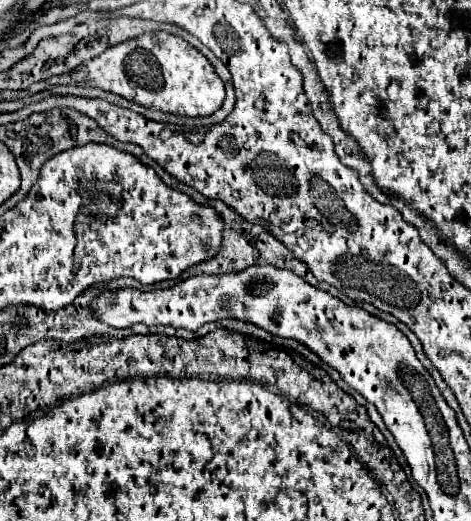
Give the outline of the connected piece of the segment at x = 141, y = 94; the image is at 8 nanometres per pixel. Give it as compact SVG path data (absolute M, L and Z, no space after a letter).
M166 31L144 33L142 37L116 43L90 63L84 63L72 71L70 79L72 83L82 83L88 81L88 75L92 75L92 87L112 91L144 107L176 115L210 115L218 111L224 101L222 79L214 73L210 61L182 37Z

